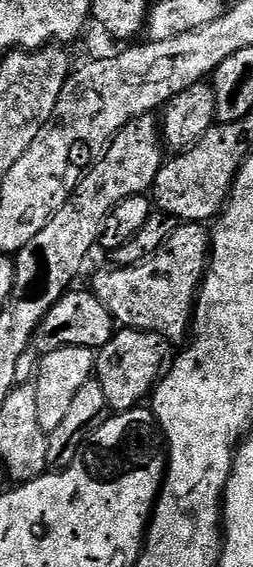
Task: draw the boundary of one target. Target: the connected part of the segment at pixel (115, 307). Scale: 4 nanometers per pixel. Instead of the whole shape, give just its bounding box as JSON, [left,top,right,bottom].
[91,223,211,343]

